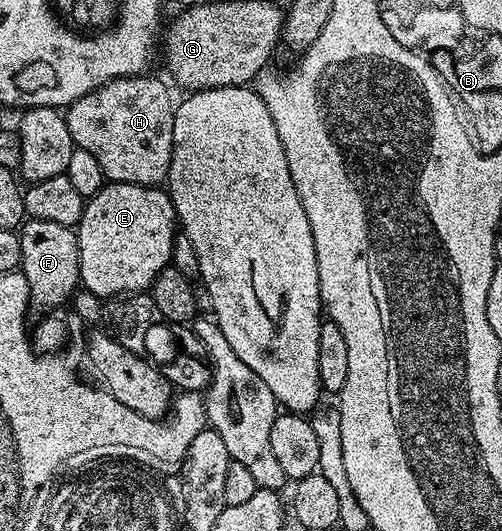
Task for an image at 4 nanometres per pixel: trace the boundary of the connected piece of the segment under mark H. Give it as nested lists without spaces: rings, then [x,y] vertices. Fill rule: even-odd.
[[[152,75],[123,76],[121,80],[114,80],[103,88],[95,88],[81,100],[75,100],[68,105],[66,109],[67,122],[72,129],[75,147],[90,150],[90,154],[94,154],[98,166],[102,166],[105,181],[149,186],[160,186],[167,181],[174,138],[174,99],[172,100],[171,94],[168,93],[167,86]],[[108,96],[112,99],[112,108],[108,108]]]

